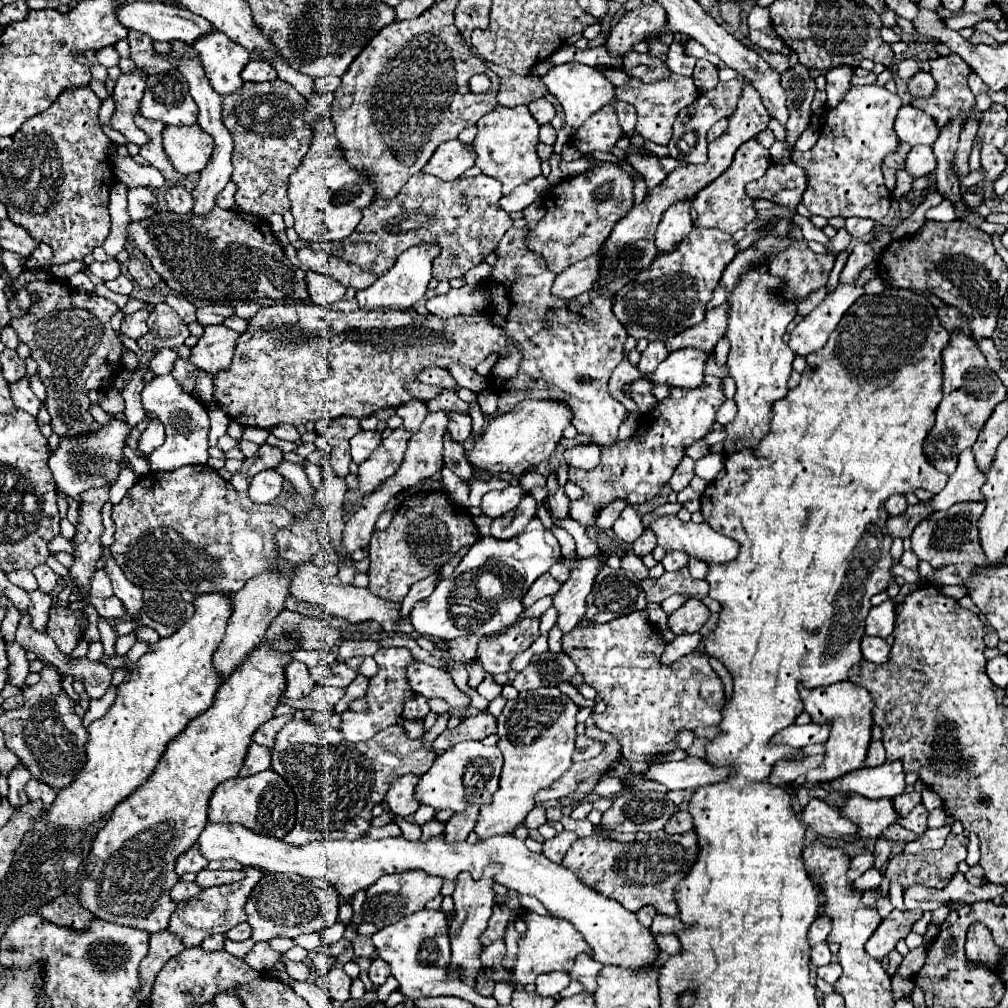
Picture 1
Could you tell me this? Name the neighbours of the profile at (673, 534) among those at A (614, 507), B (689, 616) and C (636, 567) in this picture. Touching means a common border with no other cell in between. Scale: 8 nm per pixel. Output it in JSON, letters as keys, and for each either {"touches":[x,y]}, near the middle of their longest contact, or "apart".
{"A":"apart","B":"apart","C":"apart"}

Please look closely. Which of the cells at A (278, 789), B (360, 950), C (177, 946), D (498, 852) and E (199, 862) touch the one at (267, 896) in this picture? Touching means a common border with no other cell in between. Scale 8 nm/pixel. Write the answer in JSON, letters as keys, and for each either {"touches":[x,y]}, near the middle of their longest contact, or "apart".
{"A":"apart","B":"apart","C":"apart","D":{"touches":[290,872]},"E":"apart"}

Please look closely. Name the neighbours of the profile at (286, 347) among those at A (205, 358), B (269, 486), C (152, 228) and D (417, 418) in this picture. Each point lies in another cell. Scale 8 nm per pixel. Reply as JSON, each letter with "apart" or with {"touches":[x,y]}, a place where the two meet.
{"A":{"touches":[231,358]},"B":"apart","C":{"touches":[292,302]},"D":{"touches":[404,403]}}

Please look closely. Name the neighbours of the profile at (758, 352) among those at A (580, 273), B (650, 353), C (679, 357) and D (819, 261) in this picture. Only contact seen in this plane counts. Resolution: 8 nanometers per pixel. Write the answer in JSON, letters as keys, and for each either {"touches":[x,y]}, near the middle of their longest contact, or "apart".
{"A":"apart","B":"apart","C":"apart","D":{"touches":[780,287]}}

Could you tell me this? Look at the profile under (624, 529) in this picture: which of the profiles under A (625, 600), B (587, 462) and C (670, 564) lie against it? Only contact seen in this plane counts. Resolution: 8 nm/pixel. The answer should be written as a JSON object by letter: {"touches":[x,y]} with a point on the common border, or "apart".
{"A":"apart","B":"apart","C":"apart"}

